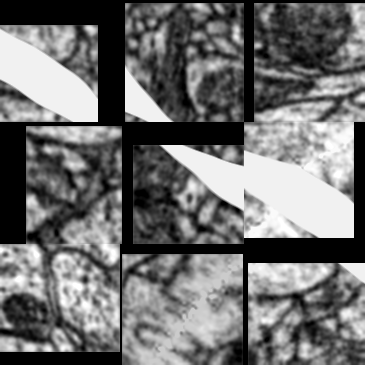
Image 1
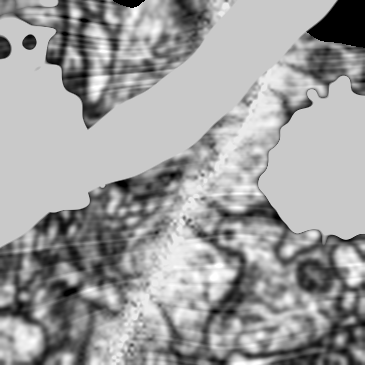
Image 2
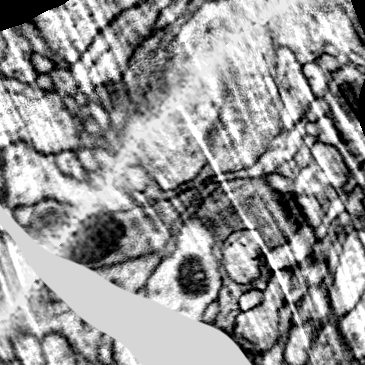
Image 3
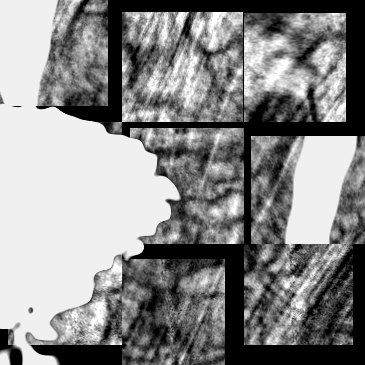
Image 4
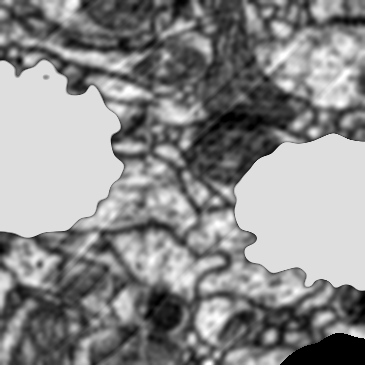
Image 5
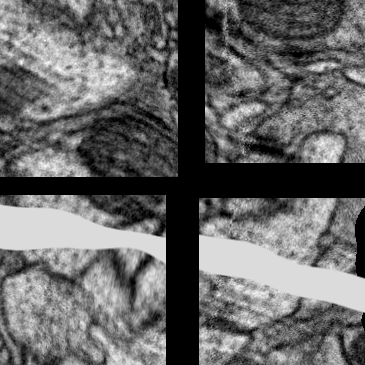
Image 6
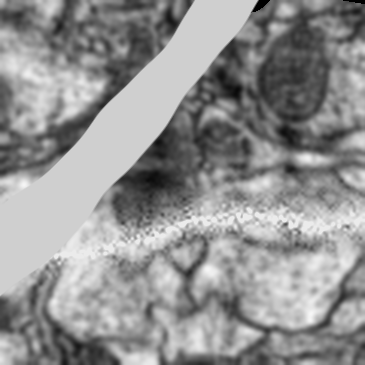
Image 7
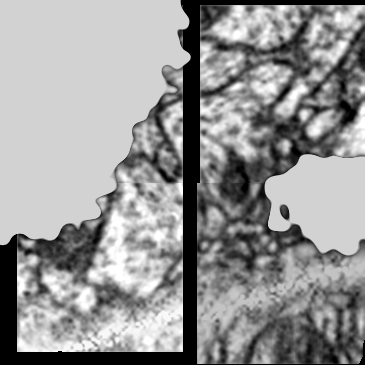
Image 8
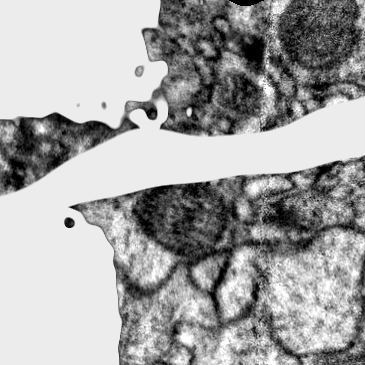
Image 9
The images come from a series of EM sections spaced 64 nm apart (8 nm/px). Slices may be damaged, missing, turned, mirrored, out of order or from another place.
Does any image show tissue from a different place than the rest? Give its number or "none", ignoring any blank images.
3

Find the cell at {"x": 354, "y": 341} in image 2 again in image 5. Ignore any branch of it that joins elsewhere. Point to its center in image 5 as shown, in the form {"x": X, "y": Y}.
{"x": 297, "y": 338}

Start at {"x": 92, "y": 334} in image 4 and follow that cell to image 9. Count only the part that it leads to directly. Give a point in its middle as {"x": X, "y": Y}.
{"x": 243, "y": 352}

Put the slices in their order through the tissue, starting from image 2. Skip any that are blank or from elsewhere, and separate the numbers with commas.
2, 4, 8, 1, 5, 7, 6, 9

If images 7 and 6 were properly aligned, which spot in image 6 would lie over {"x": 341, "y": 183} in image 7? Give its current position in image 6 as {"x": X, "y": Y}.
{"x": 348, "y": 80}

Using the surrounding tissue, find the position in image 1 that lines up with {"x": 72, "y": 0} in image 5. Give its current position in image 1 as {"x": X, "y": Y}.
{"x": 354, "y": 38}

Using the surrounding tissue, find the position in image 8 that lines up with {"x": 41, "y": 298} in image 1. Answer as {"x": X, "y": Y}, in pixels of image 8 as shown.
{"x": 214, "y": 26}

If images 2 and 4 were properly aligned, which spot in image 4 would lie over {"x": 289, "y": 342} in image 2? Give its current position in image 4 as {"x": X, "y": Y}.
{"x": 324, "y": 114}

